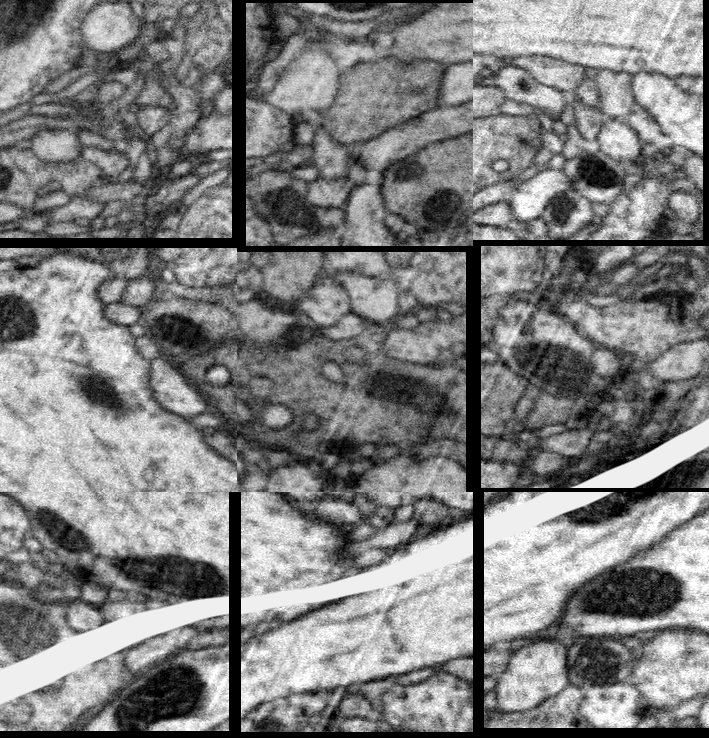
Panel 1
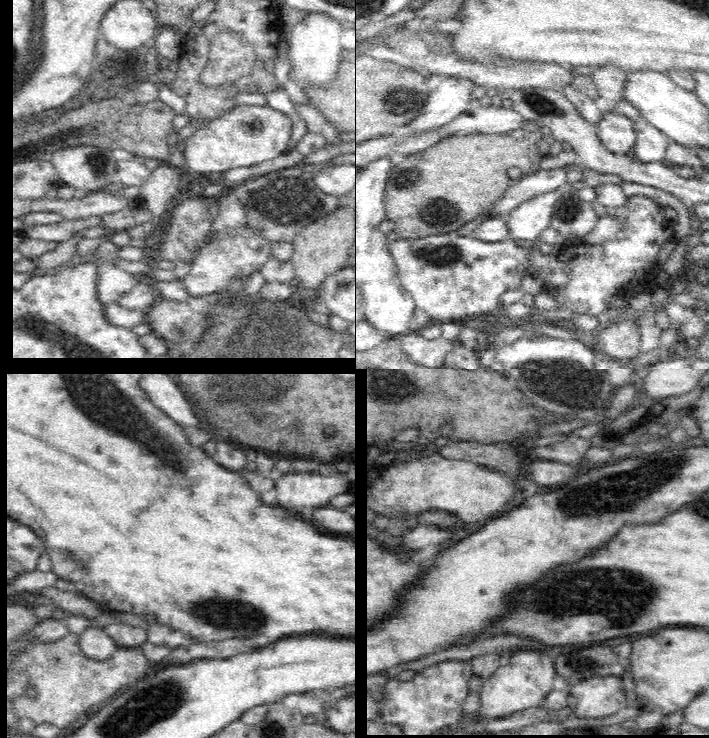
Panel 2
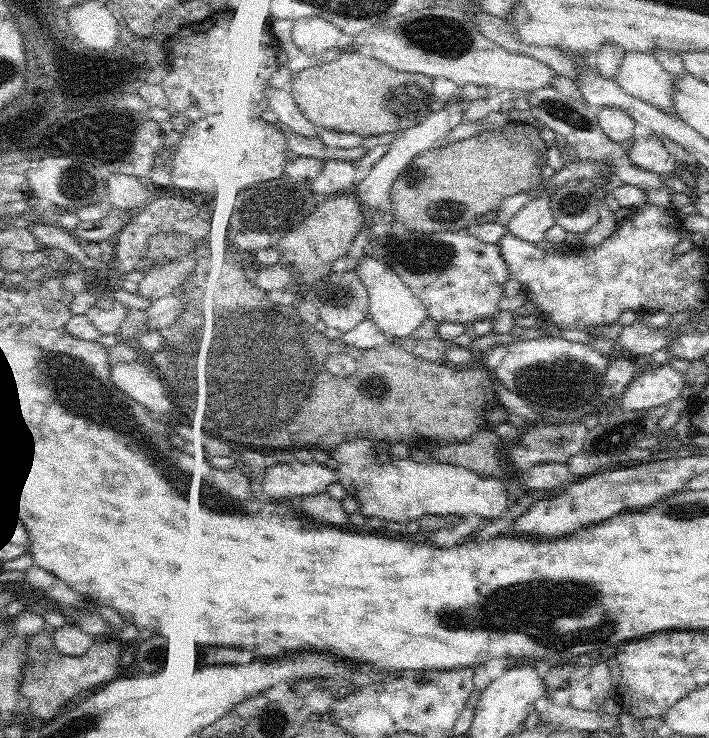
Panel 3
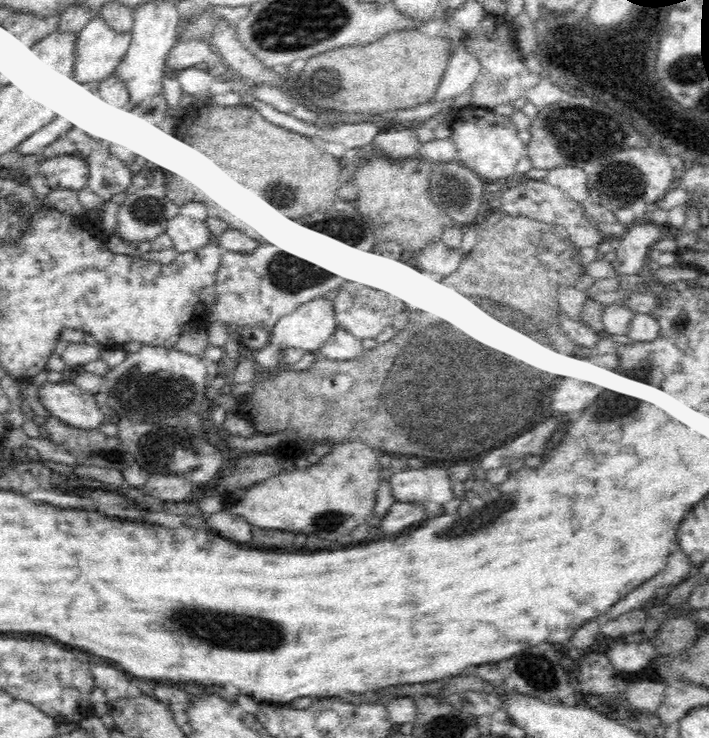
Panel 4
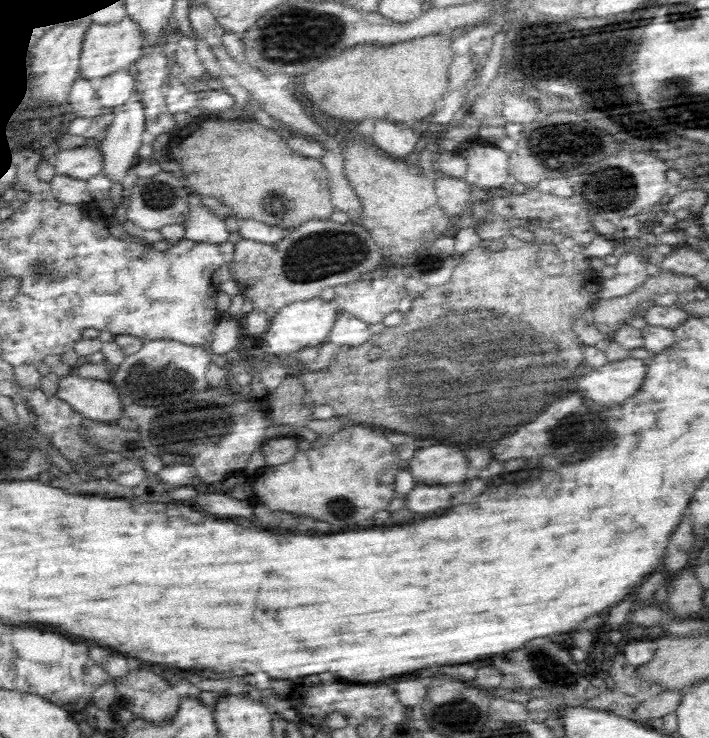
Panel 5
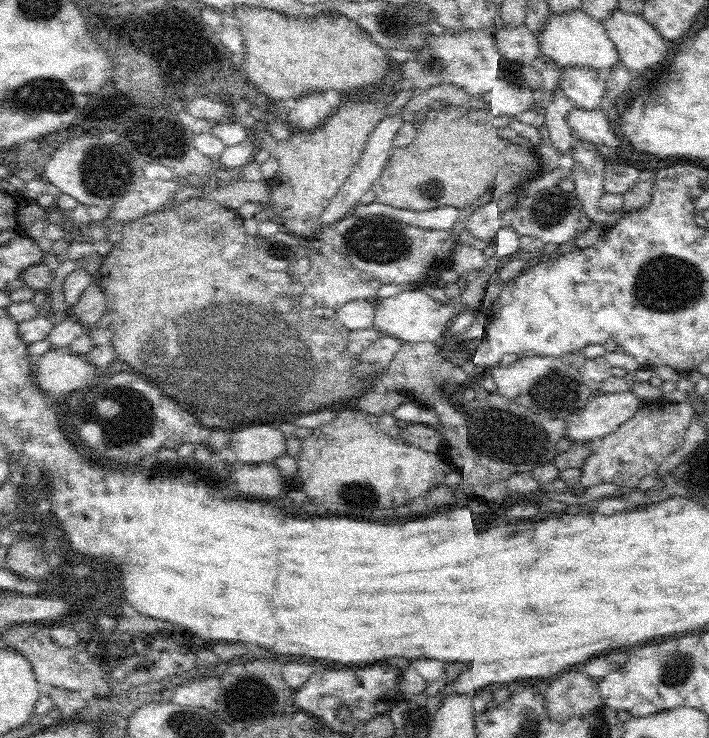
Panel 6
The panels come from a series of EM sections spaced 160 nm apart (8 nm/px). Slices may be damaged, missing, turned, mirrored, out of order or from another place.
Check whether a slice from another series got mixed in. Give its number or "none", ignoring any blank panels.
none

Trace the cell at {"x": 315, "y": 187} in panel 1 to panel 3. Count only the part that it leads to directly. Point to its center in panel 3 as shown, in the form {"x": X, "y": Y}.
{"x": 336, "y": 177}

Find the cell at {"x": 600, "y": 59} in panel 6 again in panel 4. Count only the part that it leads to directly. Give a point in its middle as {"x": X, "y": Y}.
{"x": 98, "y": 52}

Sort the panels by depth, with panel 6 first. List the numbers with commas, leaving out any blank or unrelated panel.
6, 5, 4, 3, 2, 1

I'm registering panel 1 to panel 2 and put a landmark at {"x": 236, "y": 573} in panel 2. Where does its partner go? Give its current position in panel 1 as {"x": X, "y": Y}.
{"x": 218, "y": 552}

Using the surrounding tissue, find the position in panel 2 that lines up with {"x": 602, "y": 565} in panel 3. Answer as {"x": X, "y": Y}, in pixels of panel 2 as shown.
{"x": 608, "y": 561}

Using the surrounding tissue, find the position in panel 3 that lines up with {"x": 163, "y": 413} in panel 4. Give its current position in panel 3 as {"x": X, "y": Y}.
{"x": 548, "y": 403}

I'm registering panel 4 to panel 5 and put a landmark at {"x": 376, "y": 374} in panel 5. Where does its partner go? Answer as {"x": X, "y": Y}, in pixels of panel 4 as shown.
{"x": 369, "y": 387}

